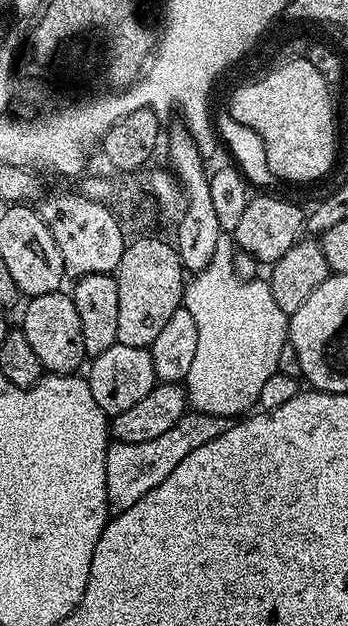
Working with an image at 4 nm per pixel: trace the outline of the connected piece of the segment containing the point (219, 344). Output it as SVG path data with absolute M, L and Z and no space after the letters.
M231 236L219 237L208 265L187 282L182 302L183 308L190 311L190 319L194 319L194 327L198 329L194 363L190 363L190 371L186 378L187 404L197 414L223 419L239 418L256 405L266 379L270 379L270 375L276 373L278 355L282 355L285 345L290 341L289 314L284 313L282 307L278 307L278 303L274 303L267 280L247 281L246 278L239 277L236 274L236 265L232 262L232 253L234 254L234 242Z

